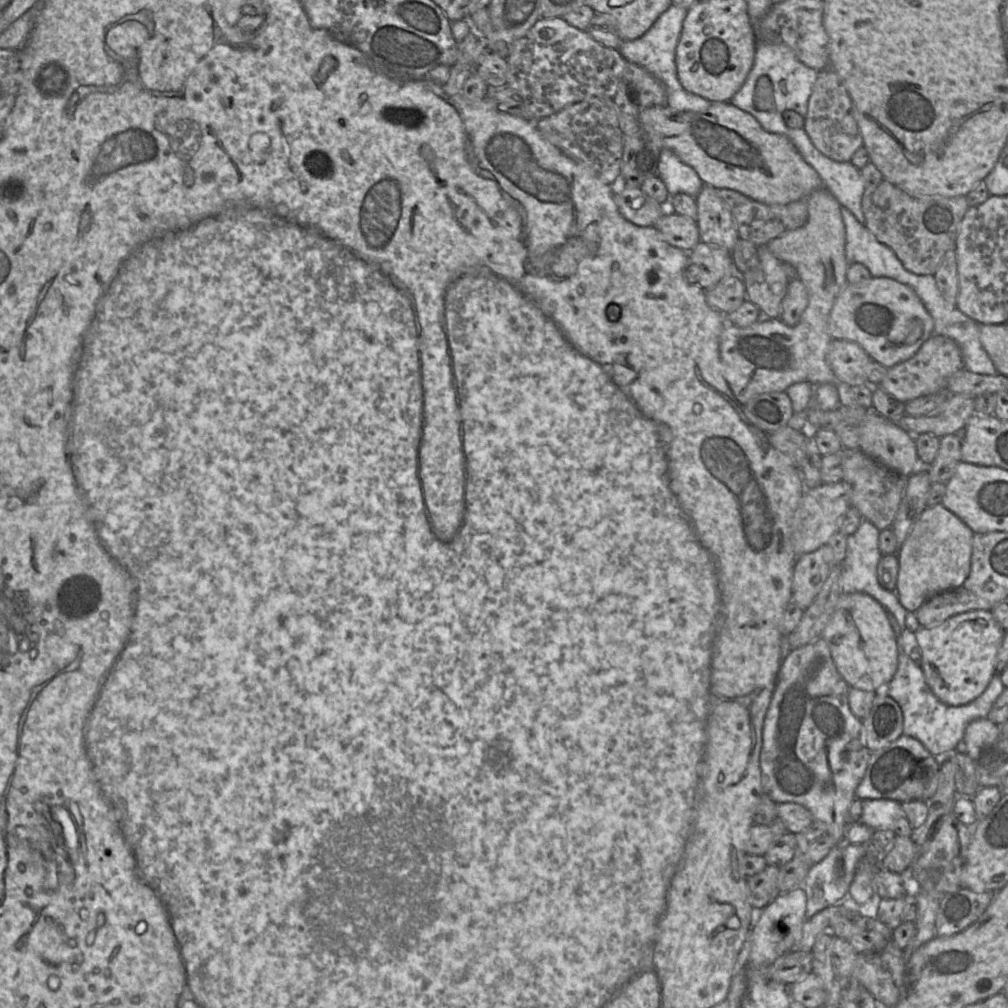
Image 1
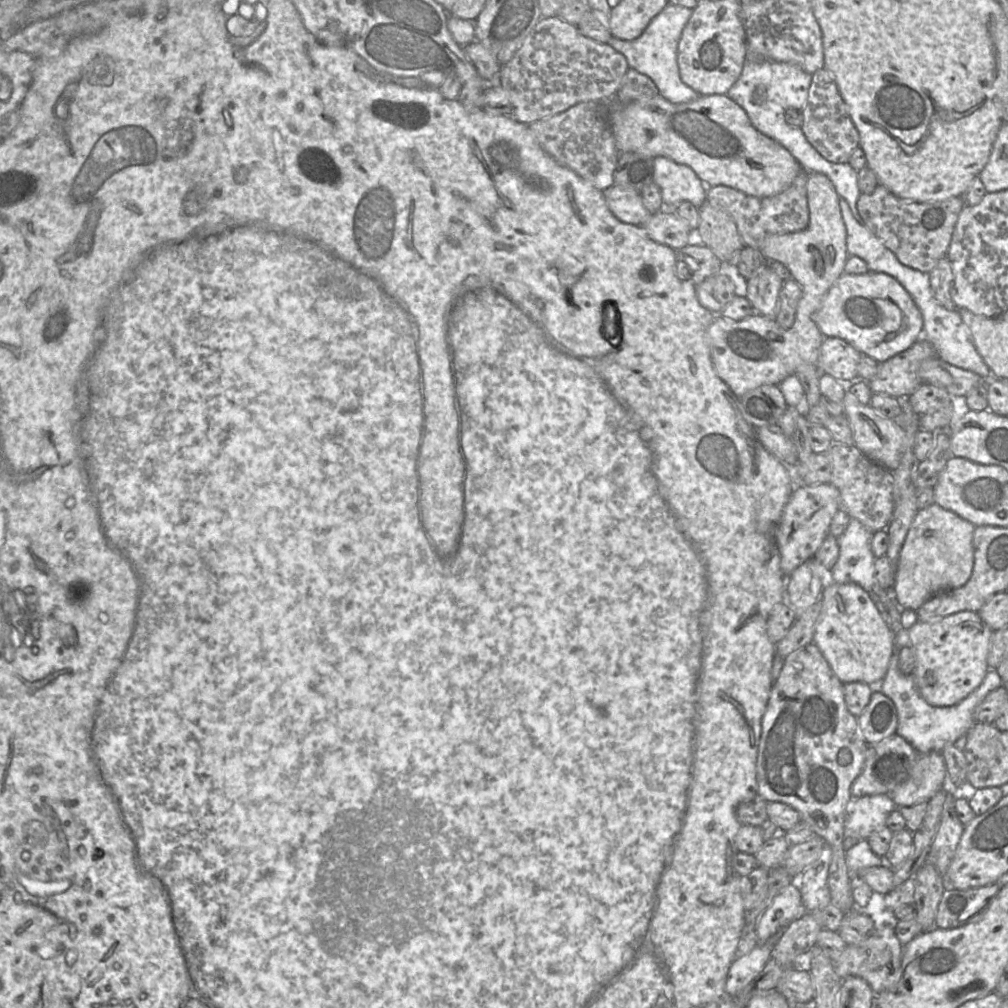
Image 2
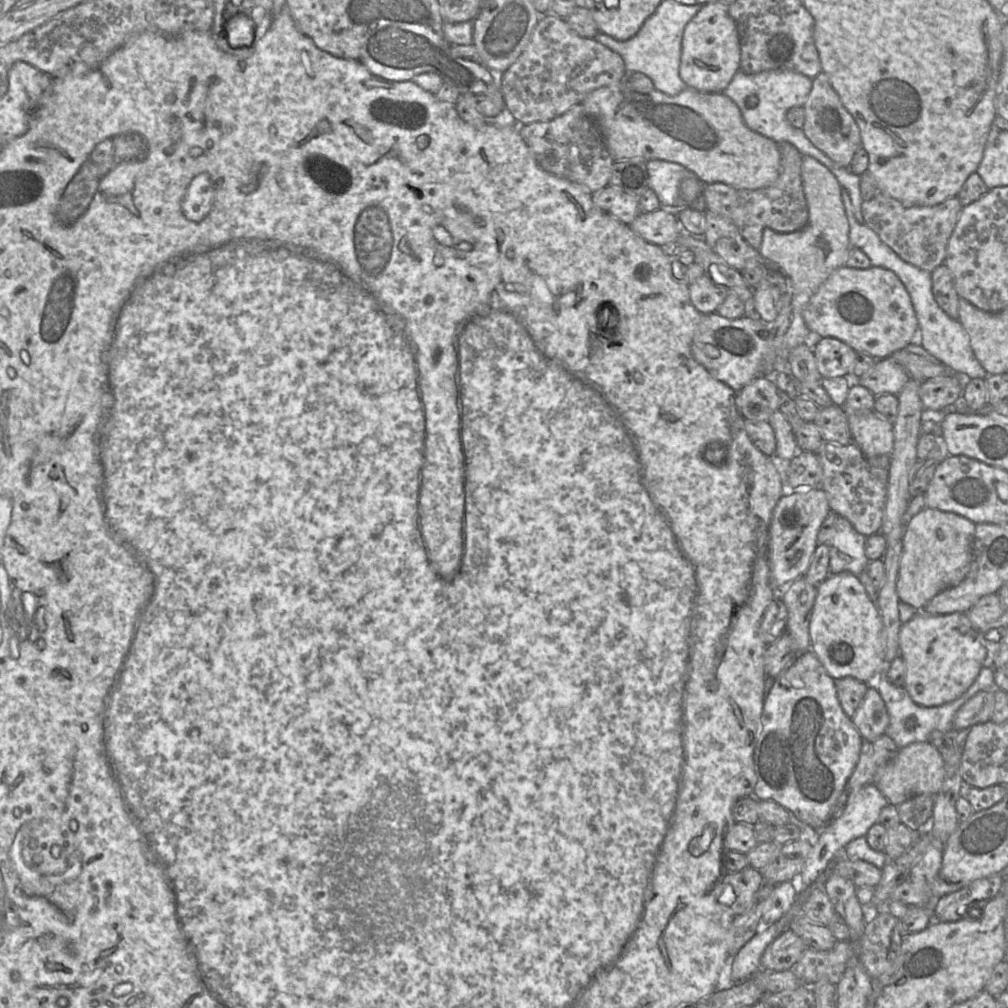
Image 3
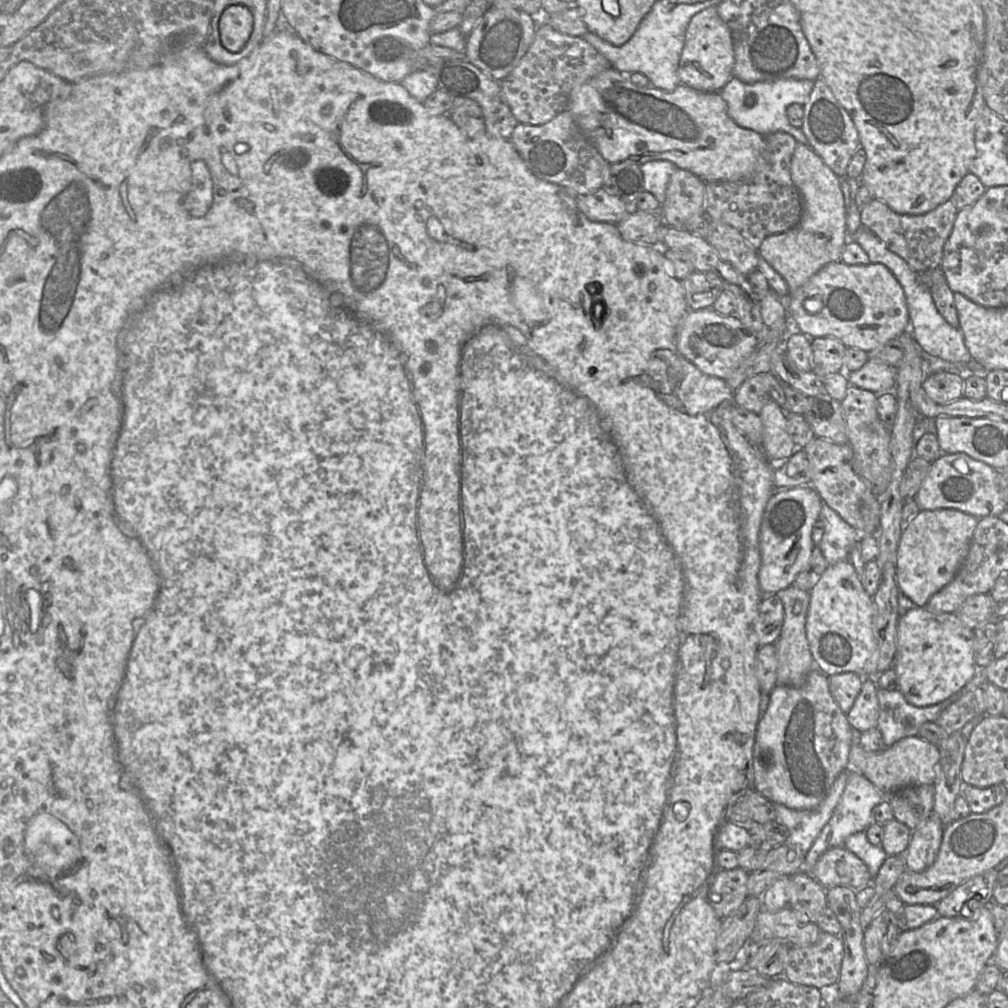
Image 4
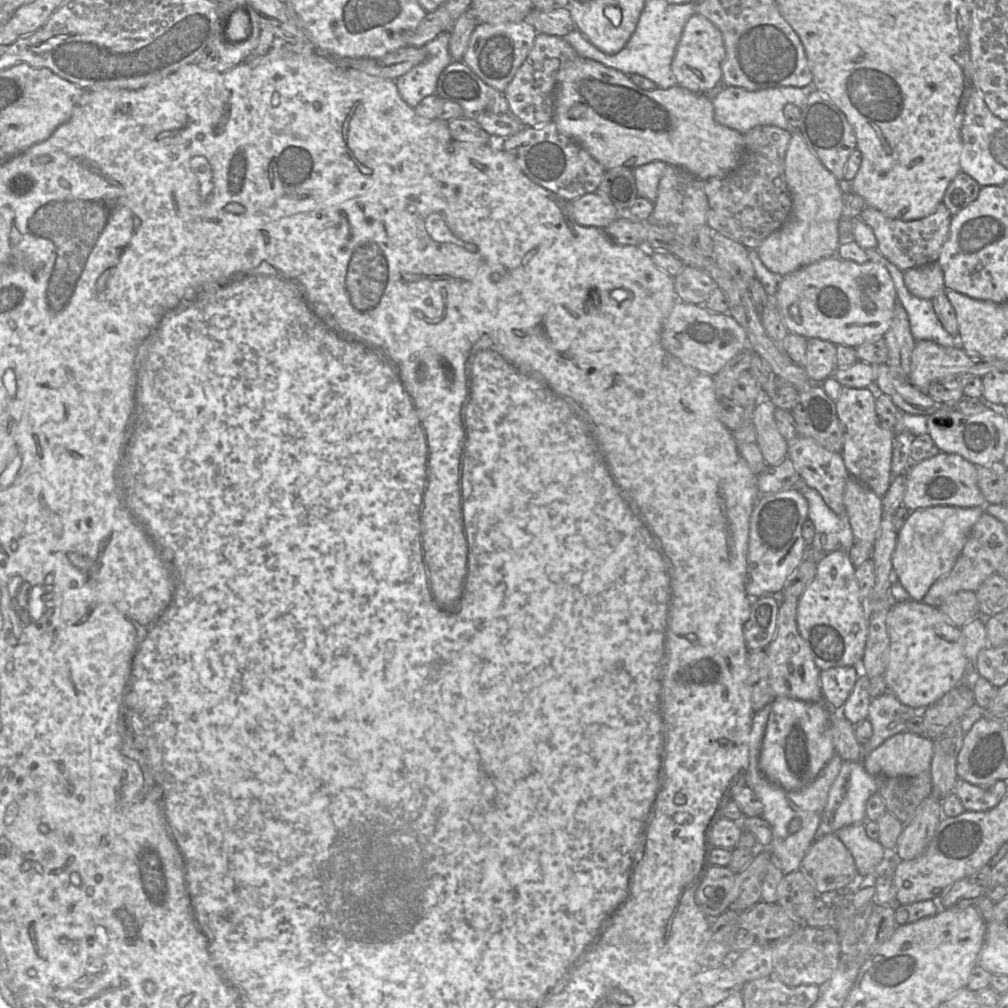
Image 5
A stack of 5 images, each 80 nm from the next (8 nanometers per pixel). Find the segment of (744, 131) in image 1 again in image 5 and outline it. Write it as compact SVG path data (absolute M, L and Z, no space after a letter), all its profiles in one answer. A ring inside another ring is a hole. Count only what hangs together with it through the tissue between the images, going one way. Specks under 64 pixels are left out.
M576 57L574 60L563 63L557 74L553 121L561 134L584 148L605 170L617 167L636 168L652 161L664 161L668 165L683 168L699 179L706 180L711 177L725 176L735 170L742 160L744 149L744 134L716 122L712 99L705 94L692 92L678 84L668 89L657 87L653 90L645 90L633 83L630 77L621 71L584 57Z

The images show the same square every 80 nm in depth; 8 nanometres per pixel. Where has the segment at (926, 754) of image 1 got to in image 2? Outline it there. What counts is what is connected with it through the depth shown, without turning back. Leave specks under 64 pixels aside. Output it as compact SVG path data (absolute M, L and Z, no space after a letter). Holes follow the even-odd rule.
M897 734L868 745L863 770L851 786L852 797L889 794L895 787L909 778L918 754L907 740Z

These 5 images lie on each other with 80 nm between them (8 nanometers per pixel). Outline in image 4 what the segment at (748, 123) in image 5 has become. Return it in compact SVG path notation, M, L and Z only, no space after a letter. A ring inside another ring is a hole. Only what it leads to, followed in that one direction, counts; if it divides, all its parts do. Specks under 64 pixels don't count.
M733 76L719 93L727 103L728 115L739 126L755 131L762 136L782 131L793 136L797 142L809 145L801 127L797 128L789 123L786 109L793 103L800 105L806 104L813 86L814 81L807 79L780 79L776 81L745 83ZM752 94L756 95L757 103L753 108L747 108L744 104L745 98Z

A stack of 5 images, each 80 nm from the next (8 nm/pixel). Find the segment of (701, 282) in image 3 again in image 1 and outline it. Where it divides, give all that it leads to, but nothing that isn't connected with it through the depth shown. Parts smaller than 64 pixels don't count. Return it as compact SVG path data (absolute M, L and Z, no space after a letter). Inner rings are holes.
M733 275L722 279L711 289L704 290L707 304L723 314L735 311L746 300L743 281Z

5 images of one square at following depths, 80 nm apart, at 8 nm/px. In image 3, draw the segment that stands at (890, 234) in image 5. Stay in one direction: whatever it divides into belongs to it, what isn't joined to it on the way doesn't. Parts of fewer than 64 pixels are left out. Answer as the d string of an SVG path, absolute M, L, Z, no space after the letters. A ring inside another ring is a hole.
M881 192L861 204L865 224L901 259L930 273L945 261L948 241L962 208L957 196L934 206L907 206Z

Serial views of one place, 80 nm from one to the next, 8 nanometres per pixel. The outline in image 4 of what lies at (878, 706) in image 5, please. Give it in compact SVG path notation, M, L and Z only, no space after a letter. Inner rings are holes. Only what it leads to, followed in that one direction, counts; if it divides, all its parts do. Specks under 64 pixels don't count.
M978 667L974 677L965 685L963 689L940 703L926 707L917 707L908 703L900 690L889 691L878 688L877 696L879 702L879 718L877 729L882 734L885 746L890 747L905 737L917 736L919 728L922 724L925 722L936 722L941 712L948 705L960 698L964 693L982 686L986 681L984 667Z

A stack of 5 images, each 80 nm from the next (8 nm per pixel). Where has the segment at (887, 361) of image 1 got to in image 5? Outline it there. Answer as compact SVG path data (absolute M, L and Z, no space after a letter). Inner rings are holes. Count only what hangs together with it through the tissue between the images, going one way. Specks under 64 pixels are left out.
M837 255L823 258L781 277L772 299L789 333L853 348L884 336L898 302L894 281L884 265L869 260L860 264ZM792 306L796 306L799 313L796 320L791 315Z

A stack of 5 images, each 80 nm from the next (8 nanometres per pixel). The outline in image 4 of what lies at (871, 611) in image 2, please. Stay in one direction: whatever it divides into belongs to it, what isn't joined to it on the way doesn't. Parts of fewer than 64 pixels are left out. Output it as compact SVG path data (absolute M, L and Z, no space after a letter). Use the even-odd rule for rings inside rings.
M849 559L828 565L810 593L806 616L806 635L815 662L815 668L827 676L855 672L865 677L876 677L877 643L873 632L874 603L864 590L857 572Z

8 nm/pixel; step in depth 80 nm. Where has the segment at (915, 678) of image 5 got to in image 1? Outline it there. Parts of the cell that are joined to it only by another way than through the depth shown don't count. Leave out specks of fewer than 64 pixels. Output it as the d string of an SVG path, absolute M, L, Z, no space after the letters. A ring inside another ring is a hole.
M971 610L949 617L933 628L920 628L915 632L921 648L921 669L933 694L950 706L961 706L980 696L996 673L996 657L1002 644L1005 630L994 618L991 610Z

